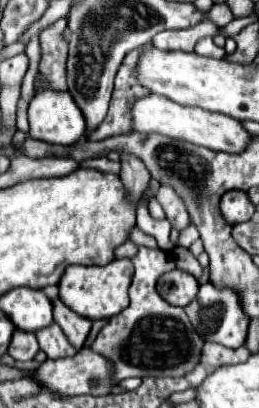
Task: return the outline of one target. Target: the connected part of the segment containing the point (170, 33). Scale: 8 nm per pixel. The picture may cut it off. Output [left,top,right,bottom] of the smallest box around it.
[153,24,219,50]

